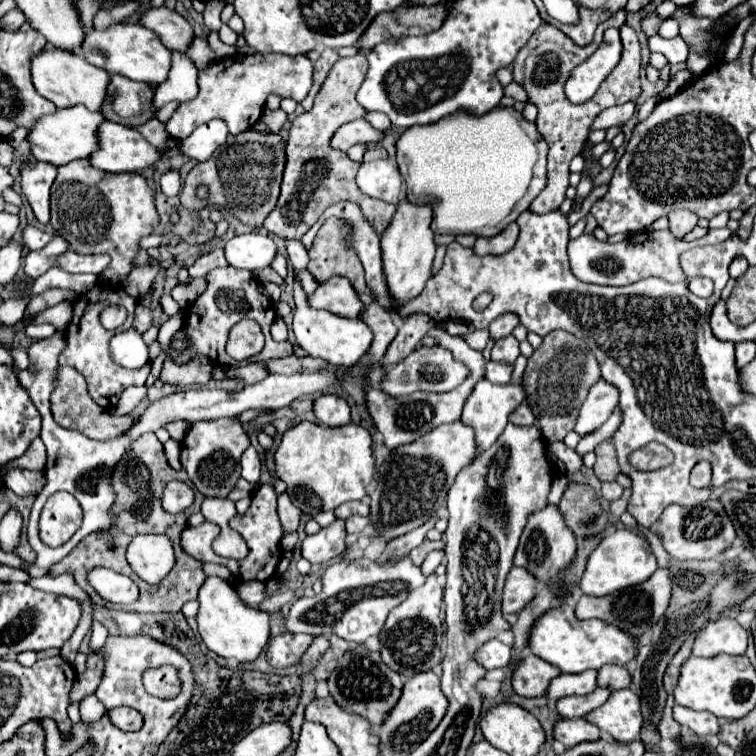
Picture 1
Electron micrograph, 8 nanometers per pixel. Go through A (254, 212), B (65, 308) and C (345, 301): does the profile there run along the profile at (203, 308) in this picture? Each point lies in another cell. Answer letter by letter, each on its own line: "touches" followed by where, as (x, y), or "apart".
A: apart
B: apart
C: apart

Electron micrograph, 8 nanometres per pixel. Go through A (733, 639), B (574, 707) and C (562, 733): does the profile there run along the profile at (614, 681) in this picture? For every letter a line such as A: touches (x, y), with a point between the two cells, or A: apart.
A: apart
B: touches (605, 688)
C: apart

